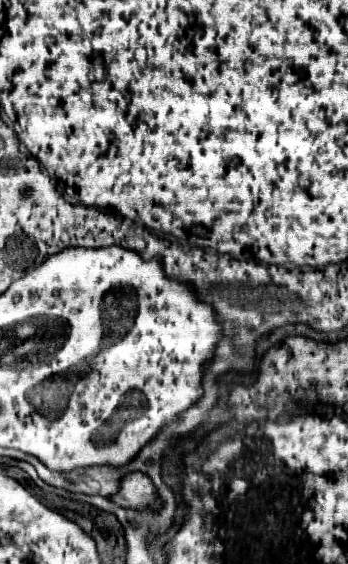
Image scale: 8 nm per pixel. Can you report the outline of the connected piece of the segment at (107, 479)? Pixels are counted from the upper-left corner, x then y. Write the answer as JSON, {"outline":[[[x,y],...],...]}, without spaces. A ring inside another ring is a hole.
{"outline":[[[38,458],[36,462],[36,472],[38,476],[58,488],[66,488],[70,492],[84,492],[84,494],[98,494],[108,498],[118,490],[118,480],[116,480],[116,470],[104,470],[104,466],[94,466],[86,468],[82,472],[70,472],[68,478],[58,472],[50,472]]]}

